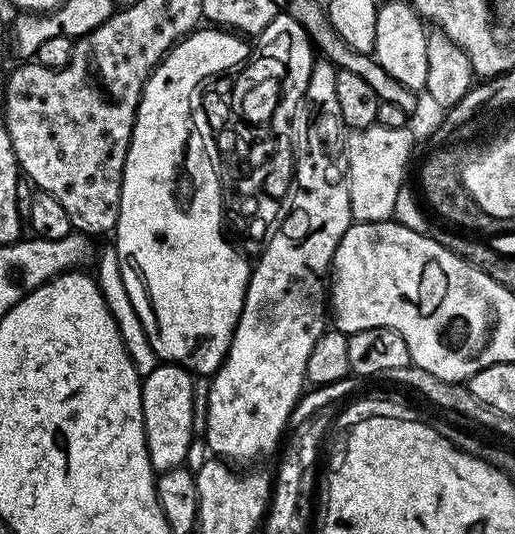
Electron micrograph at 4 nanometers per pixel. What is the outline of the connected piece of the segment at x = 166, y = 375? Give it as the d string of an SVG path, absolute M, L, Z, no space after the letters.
M158 364L141 379L141 403L147 452L154 471L170 470L185 465L188 446L193 442L194 375L183 366Z

